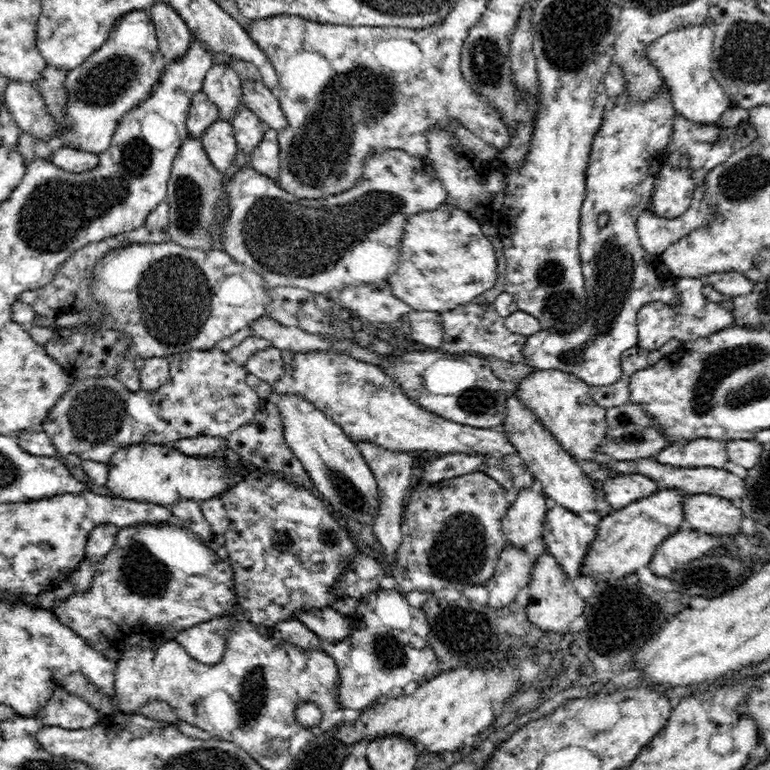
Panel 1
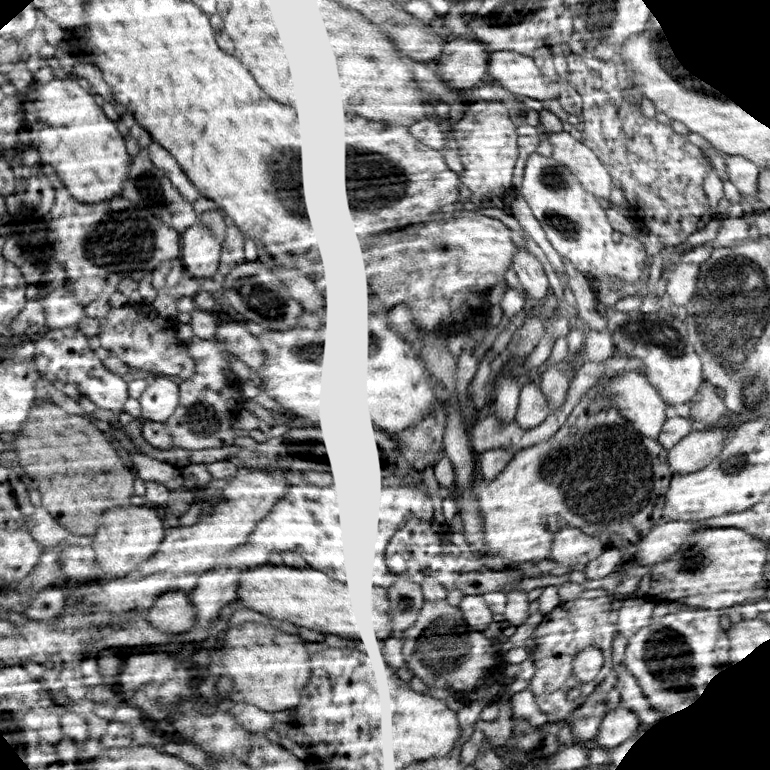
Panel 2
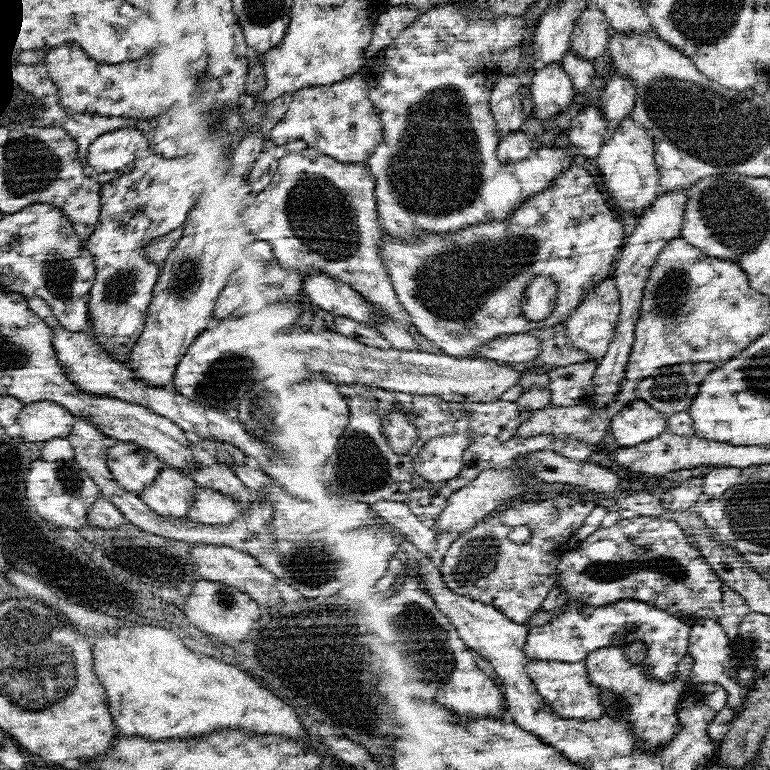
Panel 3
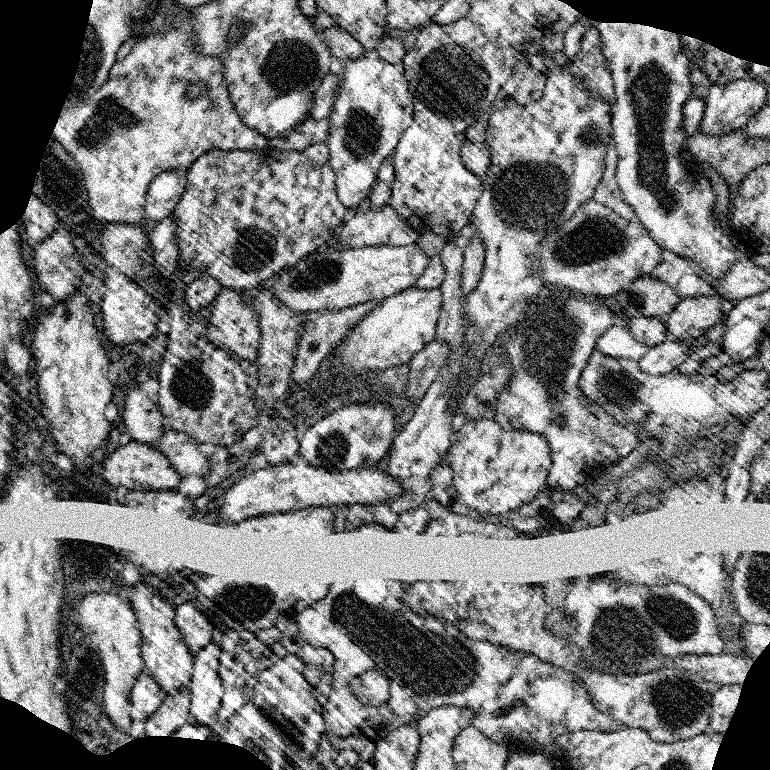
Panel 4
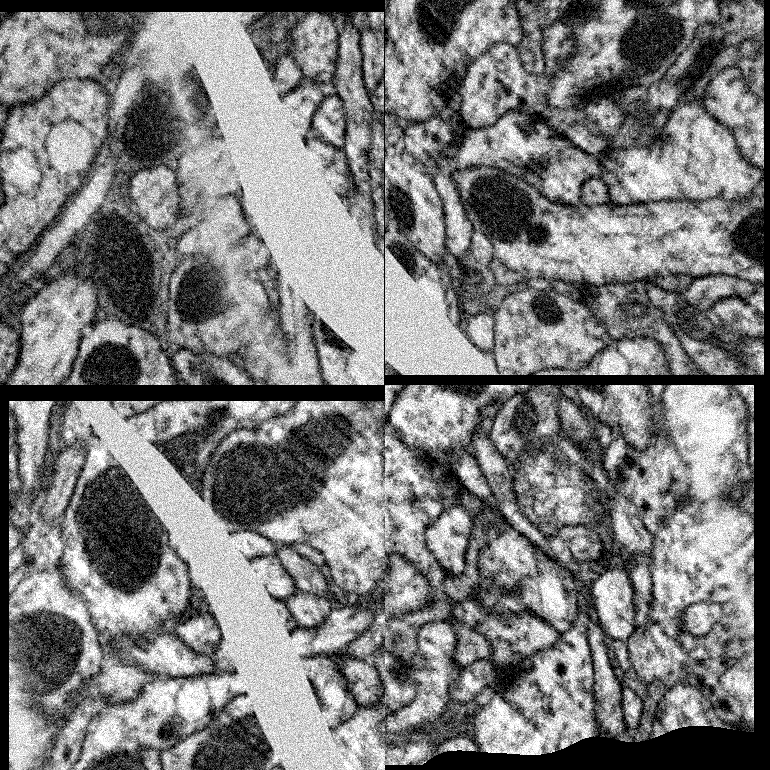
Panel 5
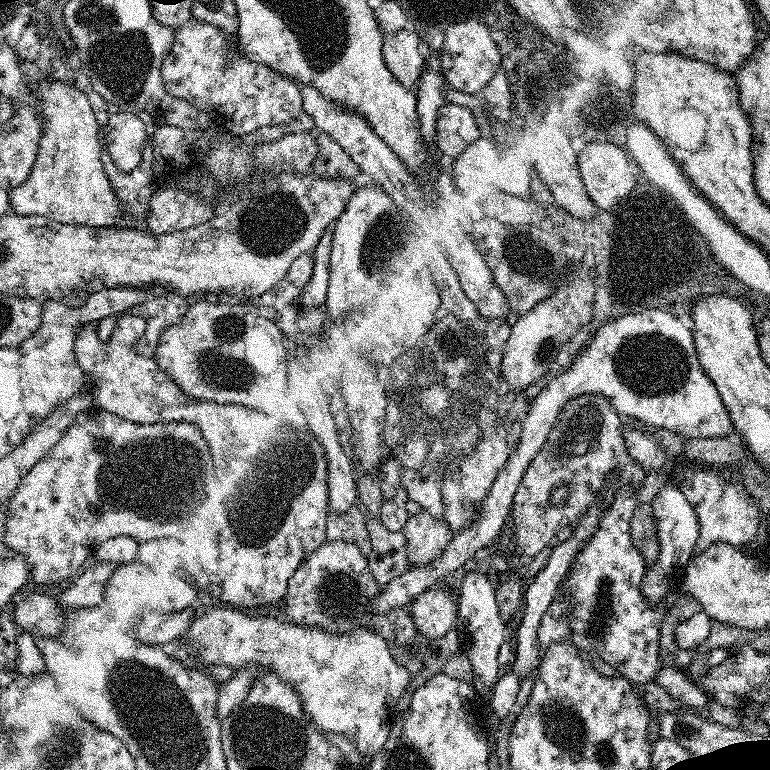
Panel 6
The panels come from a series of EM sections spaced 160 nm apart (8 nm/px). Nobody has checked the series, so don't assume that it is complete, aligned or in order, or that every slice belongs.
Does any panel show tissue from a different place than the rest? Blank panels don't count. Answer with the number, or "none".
2

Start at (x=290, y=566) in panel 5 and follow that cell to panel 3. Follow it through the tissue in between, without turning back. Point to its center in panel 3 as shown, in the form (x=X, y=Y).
(x=551, y=39)

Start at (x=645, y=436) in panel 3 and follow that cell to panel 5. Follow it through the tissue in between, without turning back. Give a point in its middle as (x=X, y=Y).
(x=699, y=617)

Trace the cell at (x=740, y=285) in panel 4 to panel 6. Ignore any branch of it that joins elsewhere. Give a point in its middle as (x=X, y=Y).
(x=18, y=704)

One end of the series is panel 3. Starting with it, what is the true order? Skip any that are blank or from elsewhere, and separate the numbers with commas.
3, 6, 5, 1, 4

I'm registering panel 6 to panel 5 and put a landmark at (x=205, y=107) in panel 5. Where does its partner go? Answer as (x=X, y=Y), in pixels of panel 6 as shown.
(x=529, y=73)

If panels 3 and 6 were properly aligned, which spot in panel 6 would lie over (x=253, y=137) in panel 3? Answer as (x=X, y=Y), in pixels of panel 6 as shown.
(x=126, y=297)

